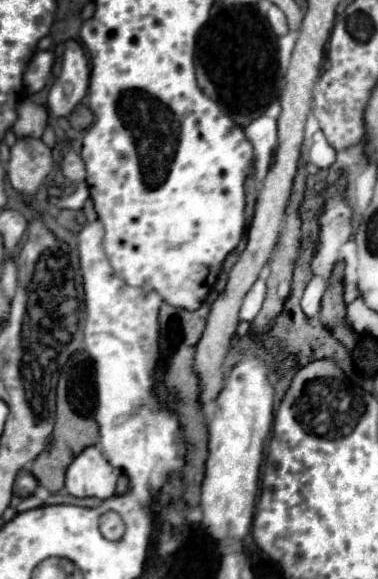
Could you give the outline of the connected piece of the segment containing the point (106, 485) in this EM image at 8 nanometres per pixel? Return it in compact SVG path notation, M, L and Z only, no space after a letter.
M88 447L68 467L66 491L74 497L110 499L120 475L122 471L112 467L98 447Z

